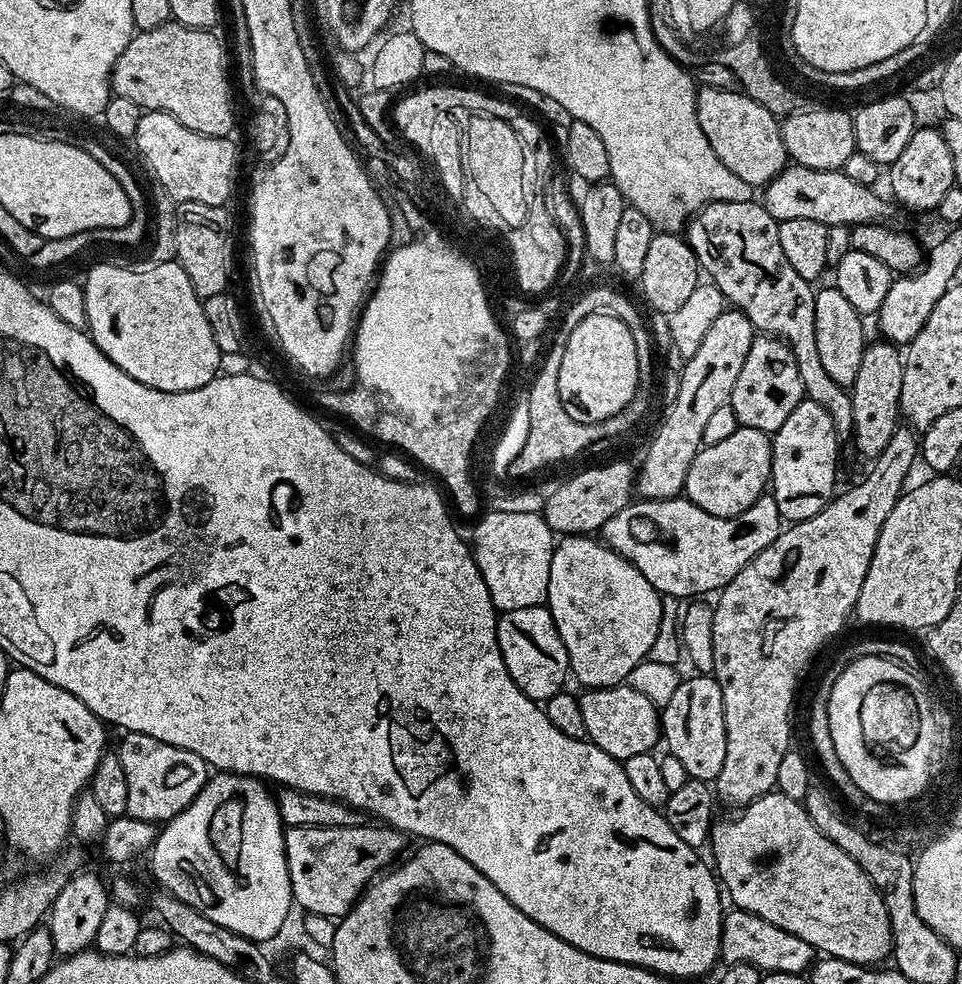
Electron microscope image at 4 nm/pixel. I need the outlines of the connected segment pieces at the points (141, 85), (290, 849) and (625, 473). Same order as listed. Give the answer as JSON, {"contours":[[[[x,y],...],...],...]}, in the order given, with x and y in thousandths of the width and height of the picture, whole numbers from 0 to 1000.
{"contours":[[[[182,22],[160,26],[160,30],[142,32],[116,69],[115,92],[135,100],[135,104],[143,104],[148,112],[177,116],[206,136],[240,139],[245,114],[241,111],[241,89],[237,86],[237,57],[225,35],[215,28],[195,28]]],[[[375,835],[359,841],[301,841],[296,845],[296,878],[309,924],[352,933],[370,920],[379,902],[417,869],[415,866],[422,855],[421,847],[412,841],[390,840]]],[[[640,467],[637,472],[628,472],[625,476],[611,476],[608,480],[595,484],[587,492],[580,493],[574,501],[569,501],[563,521],[565,528],[574,536],[575,542],[583,546],[623,542],[628,533],[634,530],[634,526],[638,526],[638,522],[642,522],[642,518],[650,516],[658,507],[661,482],[662,477],[658,473],[656,476],[651,468]]]]}

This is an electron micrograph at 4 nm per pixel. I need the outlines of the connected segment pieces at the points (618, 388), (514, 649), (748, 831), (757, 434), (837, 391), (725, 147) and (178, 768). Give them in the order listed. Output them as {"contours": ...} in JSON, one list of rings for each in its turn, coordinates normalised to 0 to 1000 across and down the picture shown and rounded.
{"contours":[[[[617,319],[601,327],[585,347],[584,372],[580,372],[580,404],[599,431],[616,431],[641,423],[658,410],[665,394],[663,360],[649,325]]],[[[565,614],[519,623],[516,651],[522,673],[526,673],[526,681],[543,705],[558,713],[569,713],[587,698],[586,690],[593,687],[588,657],[576,636],[572,620]]],[[[804,803],[794,809],[788,810],[786,814],[780,815],[768,827],[770,829],[765,829],[762,833],[753,833],[749,837],[748,834],[741,836],[738,847],[739,877],[742,879],[742,885],[756,914],[758,911],[764,922],[775,925],[780,929],[788,929],[792,933],[796,933],[796,937],[800,937],[805,941],[834,953],[834,957],[842,957],[845,964],[857,972],[866,972],[885,980],[897,980],[899,982],[911,982],[914,981],[914,976],[924,975],[927,965],[927,942],[915,905],[904,896],[904,892],[895,884],[892,876],[888,876],[888,872],[884,872],[884,868],[879,868],[871,860],[867,860],[867,856],[863,856],[863,852],[856,850],[850,843],[850,839],[846,839],[846,835],[842,835],[833,814],[817,811],[817,807],[813,807],[810,803]]],[[[767,434],[759,445],[752,449],[742,449],[742,453],[731,453],[727,461],[717,470],[717,478],[713,482],[710,503],[717,510],[721,510],[734,522],[742,522],[751,526],[759,526],[771,522],[789,504],[795,503],[802,487],[802,443],[792,437]]],[[[785,202],[775,205],[742,205],[732,208],[714,225],[713,243],[721,254],[731,279],[743,289],[753,300],[754,306],[764,316],[774,317],[787,338],[805,341],[821,352],[825,360],[825,368],[830,368],[830,384],[834,384],[837,403],[850,409],[850,413],[854,413],[854,417],[863,421],[863,429],[867,429],[870,444],[885,444],[888,437],[888,417],[883,395],[876,390],[867,388],[867,384],[859,380],[859,376],[854,373],[854,364],[850,360],[848,297],[845,290],[833,283],[825,275],[825,270],[821,270],[821,266],[817,266],[817,257],[814,256],[813,246],[809,243],[810,233],[811,225],[806,224],[794,212],[793,206]]],[[[729,88],[723,96],[723,111],[726,128],[730,128],[734,144],[738,144],[751,169],[767,177],[771,185],[797,189],[820,166],[821,160],[811,135],[812,123],[802,118],[796,108],[774,98],[772,92]]],[[[129,744],[127,750],[123,767],[127,783],[131,783],[132,828],[159,835],[180,833],[210,803],[218,788],[216,777],[206,766],[177,758],[177,754],[164,754],[156,746]]]]}

